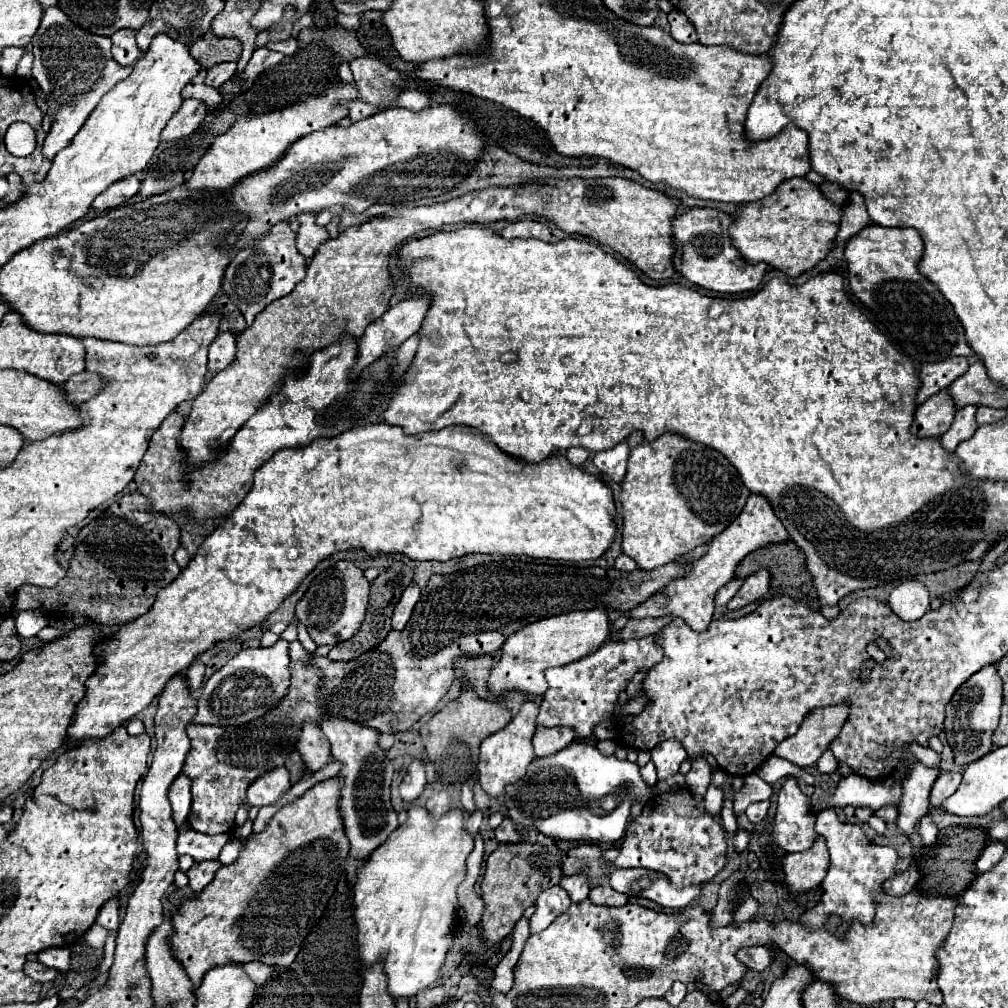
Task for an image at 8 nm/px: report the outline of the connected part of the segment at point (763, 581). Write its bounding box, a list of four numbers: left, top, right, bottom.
[728,569,770,609]

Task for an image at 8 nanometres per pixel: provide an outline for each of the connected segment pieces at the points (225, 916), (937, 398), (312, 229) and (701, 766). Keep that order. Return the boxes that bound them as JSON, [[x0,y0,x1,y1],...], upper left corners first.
[[170,779,350,991],[912,389,954,437],[296,212,328,257],[686,759,712,795]]

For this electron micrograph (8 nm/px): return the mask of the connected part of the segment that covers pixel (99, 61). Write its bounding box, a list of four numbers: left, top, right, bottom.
[32,7,132,159]

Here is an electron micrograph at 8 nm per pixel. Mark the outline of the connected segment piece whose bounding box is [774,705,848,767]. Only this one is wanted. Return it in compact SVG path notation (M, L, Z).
M844 705L812 711L812 715L804 719L796 735L776 745L774 755L798 767L808 767L816 763L820 755L828 749L830 741L836 739L836 735L840 733L840 727L844 725L846 715L848 715L848 707Z

